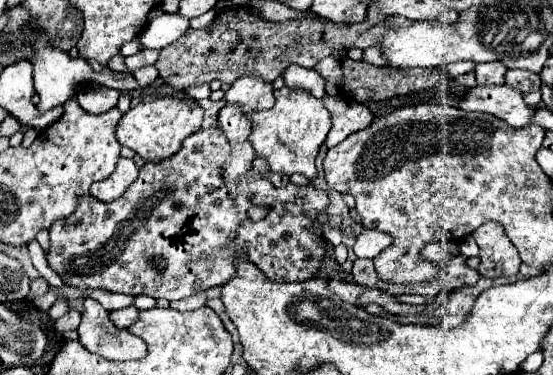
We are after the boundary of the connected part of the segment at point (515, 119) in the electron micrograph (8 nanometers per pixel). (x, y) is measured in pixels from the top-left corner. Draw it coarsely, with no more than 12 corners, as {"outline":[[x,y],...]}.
{"outline":[[511,85],[473,87],[459,103],[467,111],[525,127],[537,109]]}

